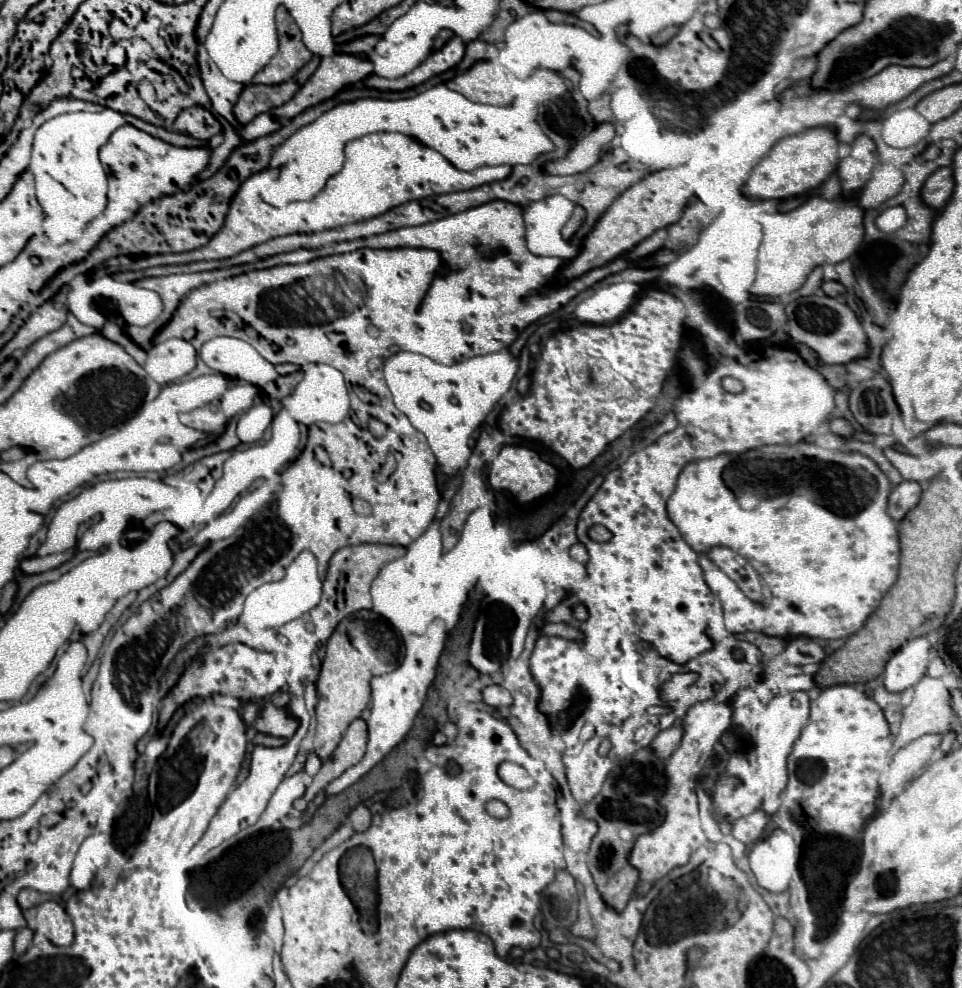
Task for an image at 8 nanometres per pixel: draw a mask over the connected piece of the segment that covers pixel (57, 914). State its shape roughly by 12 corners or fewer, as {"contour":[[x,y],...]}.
{"contour":[[56,900],[38,906],[36,922],[56,946],[74,940],[72,922]]}

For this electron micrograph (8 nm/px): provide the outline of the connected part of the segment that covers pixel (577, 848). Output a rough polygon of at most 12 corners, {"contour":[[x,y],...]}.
{"contour":[[580,814],[564,820],[564,844],[588,852],[596,822]]}

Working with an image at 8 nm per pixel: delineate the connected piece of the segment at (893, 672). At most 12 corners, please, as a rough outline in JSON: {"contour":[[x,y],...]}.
{"contour":[[908,640],[880,676],[888,692],[920,682],[930,662],[930,642]]}

